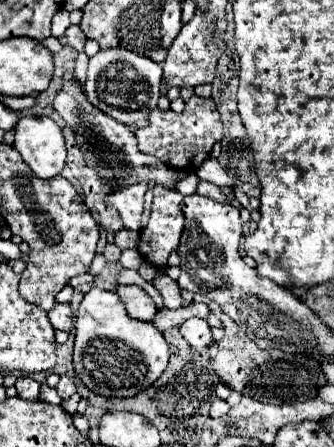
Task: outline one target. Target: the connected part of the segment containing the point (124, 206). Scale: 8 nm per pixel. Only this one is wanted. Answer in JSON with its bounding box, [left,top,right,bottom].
[108,184,148,230]

